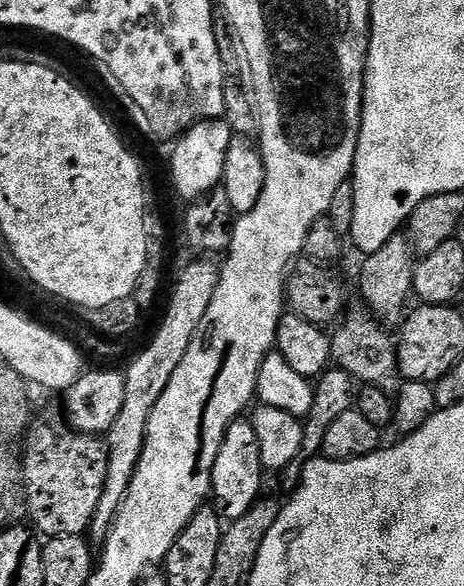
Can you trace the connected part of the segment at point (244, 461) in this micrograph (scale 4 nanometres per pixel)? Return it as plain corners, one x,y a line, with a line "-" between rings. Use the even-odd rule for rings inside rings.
251,420
232,421
222,439
218,459
214,459
210,494
216,512
225,522
231,523
246,515
246,511
250,511
252,504
260,500
262,496
260,484
263,483
264,476
266,476
266,470
262,463
262,455
258,451
258,435
254,435

